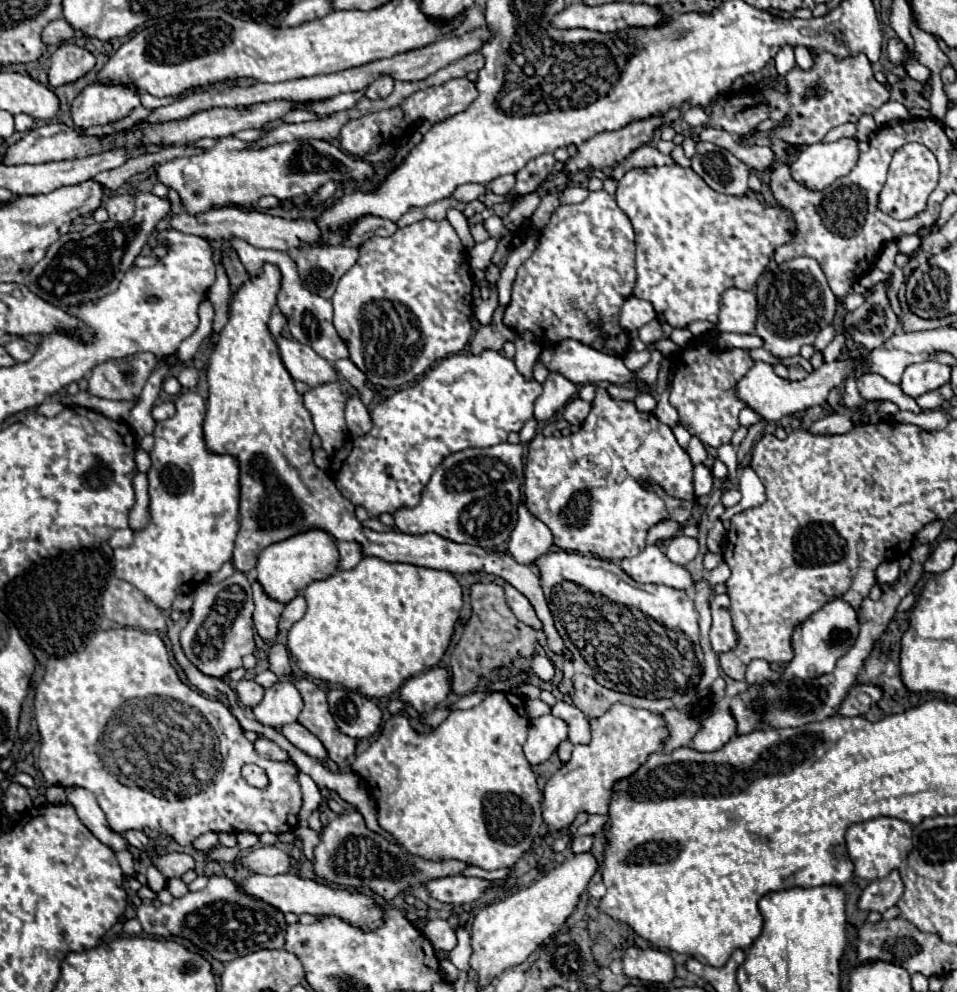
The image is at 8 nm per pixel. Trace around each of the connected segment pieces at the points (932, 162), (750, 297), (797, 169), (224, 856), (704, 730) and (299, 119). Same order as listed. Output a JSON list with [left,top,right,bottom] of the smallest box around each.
[[880,143,938,219],[718,287,758,333],[790,139,860,189],[210,847,236,861],[690,711,736,753],[282,109,328,123]]

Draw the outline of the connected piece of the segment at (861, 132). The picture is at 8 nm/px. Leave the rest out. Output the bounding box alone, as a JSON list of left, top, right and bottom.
[856,115,876,141]

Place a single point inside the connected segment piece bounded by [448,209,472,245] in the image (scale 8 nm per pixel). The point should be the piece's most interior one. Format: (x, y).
(457, 220)

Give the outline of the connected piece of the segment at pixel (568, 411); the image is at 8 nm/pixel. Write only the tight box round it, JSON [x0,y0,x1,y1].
[562,397,592,425]

